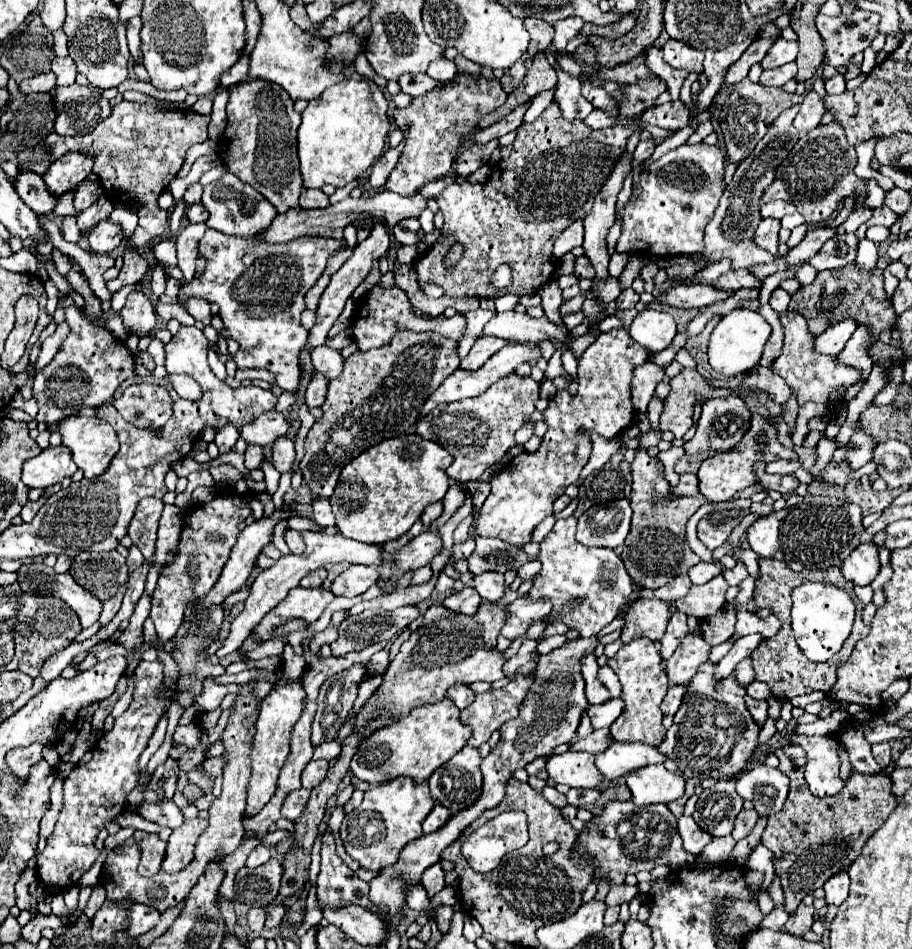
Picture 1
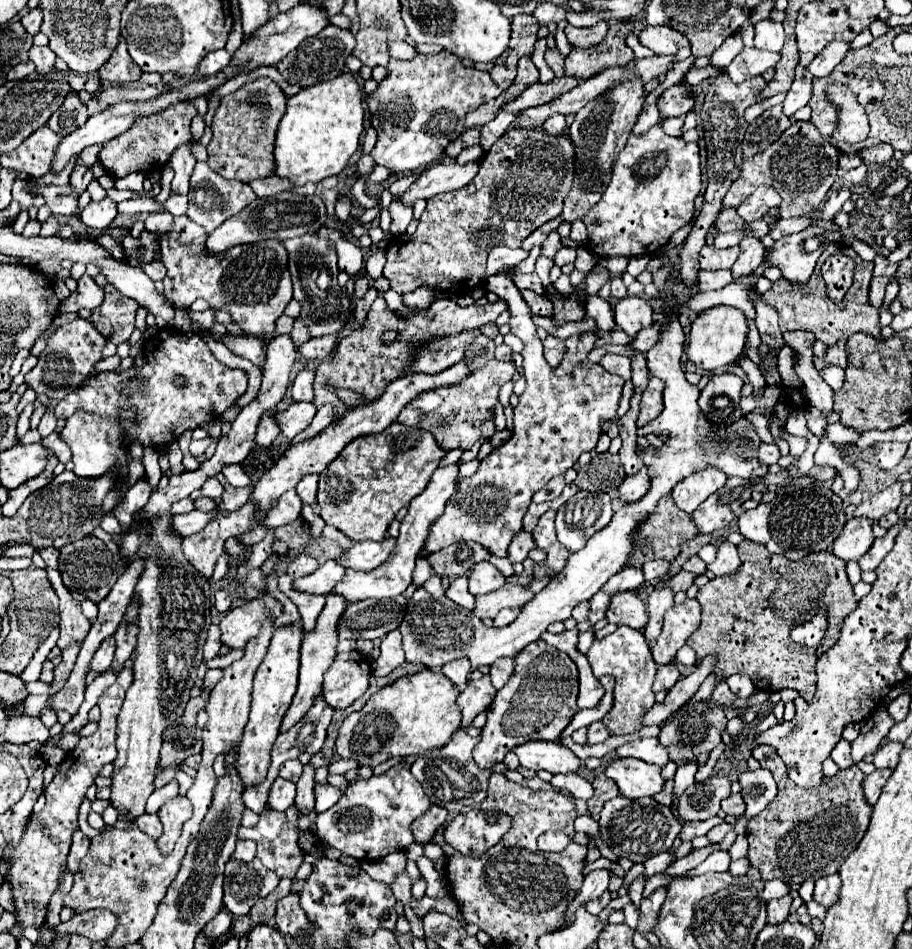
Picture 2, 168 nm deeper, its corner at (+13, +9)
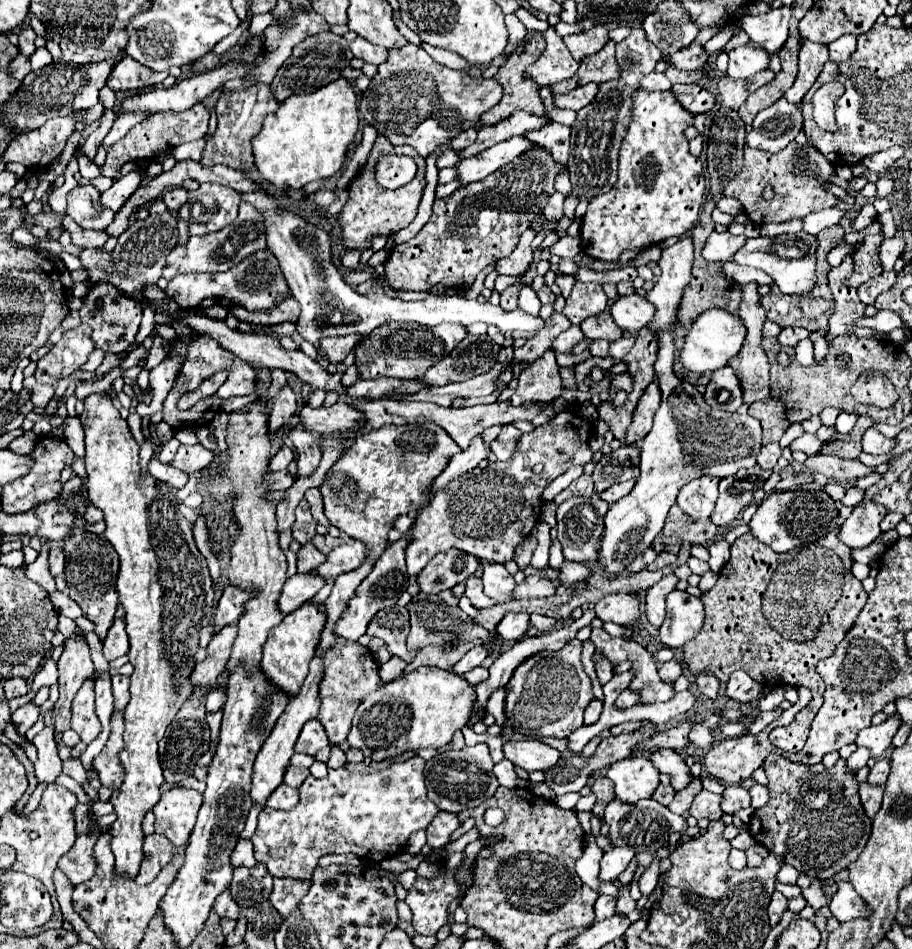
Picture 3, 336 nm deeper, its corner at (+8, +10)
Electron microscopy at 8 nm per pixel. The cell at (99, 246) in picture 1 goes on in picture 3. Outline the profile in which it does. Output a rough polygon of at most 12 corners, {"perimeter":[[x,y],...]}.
{"perimeter":[[141,172],[117,180],[99,202],[113,212],[139,188]]}

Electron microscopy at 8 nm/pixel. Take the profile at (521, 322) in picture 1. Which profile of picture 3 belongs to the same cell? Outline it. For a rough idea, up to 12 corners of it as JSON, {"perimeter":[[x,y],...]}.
{"perimeter":[[609,312],[583,320],[581,330],[589,340],[609,342],[621,338],[623,330]]}

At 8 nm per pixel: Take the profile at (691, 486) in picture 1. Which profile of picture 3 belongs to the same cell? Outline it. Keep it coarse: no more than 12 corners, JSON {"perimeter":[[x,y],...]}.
{"perimeter":[[637,480],[607,488],[599,494],[607,504],[615,504],[619,498],[635,488]]}

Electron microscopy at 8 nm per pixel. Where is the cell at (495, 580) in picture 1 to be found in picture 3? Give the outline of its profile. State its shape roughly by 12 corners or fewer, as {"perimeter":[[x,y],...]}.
{"perimeter":[[503,564],[483,566],[483,590],[495,602],[507,602],[515,578]]}

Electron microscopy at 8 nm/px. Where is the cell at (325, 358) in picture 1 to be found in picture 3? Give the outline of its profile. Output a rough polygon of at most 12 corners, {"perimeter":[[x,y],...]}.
{"perimeter":[[335,336],[319,342],[331,362],[345,360],[361,336]]}

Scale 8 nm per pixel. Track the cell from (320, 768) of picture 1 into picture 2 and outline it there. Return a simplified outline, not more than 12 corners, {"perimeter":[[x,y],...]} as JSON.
{"perimeter":[[298,759],[282,763],[280,777],[296,783],[302,775]]}

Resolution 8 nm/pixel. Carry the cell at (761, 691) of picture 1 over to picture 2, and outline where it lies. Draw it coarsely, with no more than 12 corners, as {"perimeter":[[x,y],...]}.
{"perimeter":[[732,675],[726,683],[740,699],[748,699],[756,687],[748,675]]}

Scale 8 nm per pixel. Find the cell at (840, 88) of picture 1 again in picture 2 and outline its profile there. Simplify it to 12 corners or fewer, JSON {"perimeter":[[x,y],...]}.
{"perimeter":[[832,41],[808,65],[814,77],[828,77],[846,57],[848,41]]}

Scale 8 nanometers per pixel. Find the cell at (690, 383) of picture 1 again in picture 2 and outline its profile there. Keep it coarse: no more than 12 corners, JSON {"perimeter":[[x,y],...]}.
{"perimeter":[[652,377],[642,393],[638,427],[662,413],[662,381]]}

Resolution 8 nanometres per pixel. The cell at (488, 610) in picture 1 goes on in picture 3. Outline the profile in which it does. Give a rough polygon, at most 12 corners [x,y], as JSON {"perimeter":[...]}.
{"perimeter":[[527,576],[515,586],[511,600],[555,594],[543,576]]}

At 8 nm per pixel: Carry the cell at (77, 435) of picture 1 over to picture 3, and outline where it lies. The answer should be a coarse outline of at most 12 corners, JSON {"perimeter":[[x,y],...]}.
{"perimeter":[[89,394],[89,502],[129,634],[115,870],[135,876],[159,740],[191,696],[215,588],[175,492]]}

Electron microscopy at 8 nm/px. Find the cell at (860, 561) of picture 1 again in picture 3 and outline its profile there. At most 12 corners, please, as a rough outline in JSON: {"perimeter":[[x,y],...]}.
{"perimeter":[[863,500],[839,528],[851,550],[867,548],[881,534],[887,510]]}

